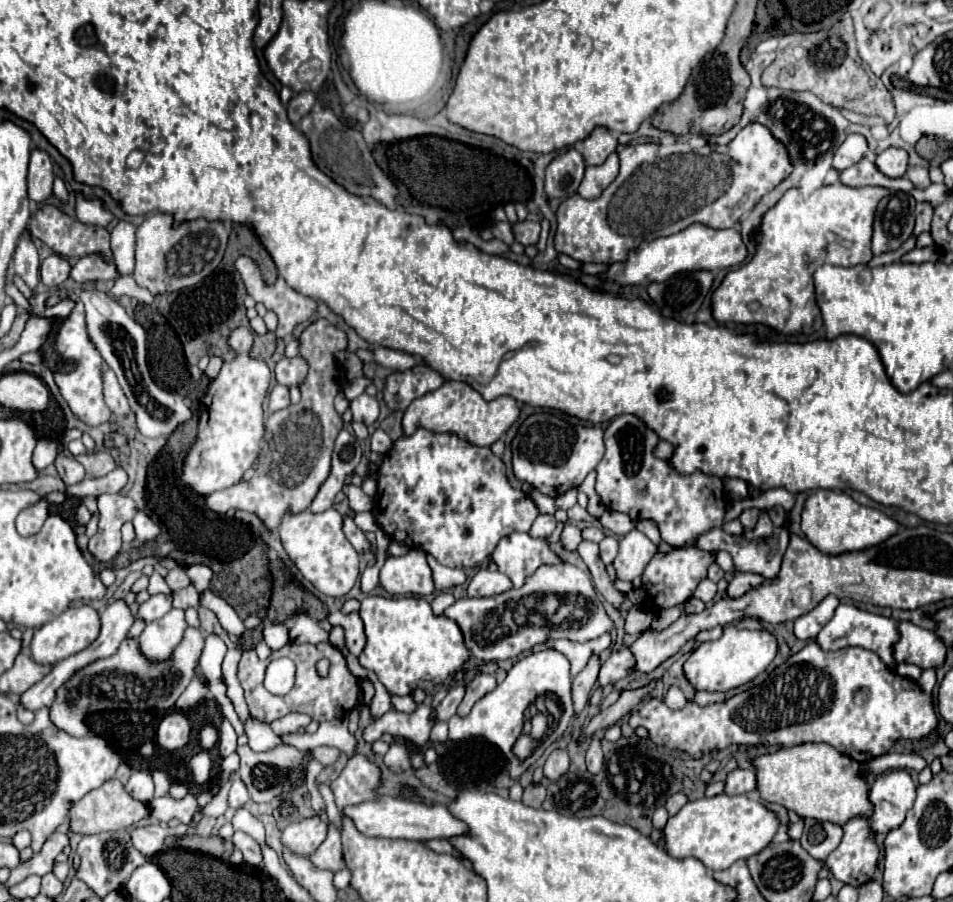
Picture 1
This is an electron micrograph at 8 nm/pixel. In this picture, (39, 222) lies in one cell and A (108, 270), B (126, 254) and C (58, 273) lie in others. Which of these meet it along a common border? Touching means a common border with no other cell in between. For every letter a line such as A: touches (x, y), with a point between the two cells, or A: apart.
A: touches (94, 254)
B: touches (110, 244)
C: touches (62, 256)

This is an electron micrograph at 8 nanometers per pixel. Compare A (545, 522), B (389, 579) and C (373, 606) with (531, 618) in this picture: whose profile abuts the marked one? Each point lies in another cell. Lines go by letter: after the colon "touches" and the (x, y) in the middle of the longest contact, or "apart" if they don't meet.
A: apart
B: apart
C: touches (461, 633)

